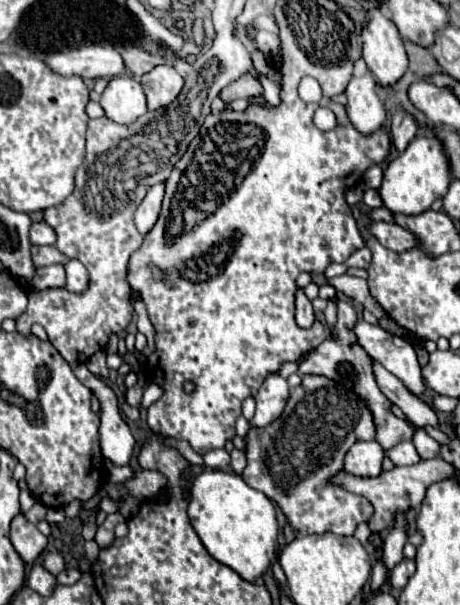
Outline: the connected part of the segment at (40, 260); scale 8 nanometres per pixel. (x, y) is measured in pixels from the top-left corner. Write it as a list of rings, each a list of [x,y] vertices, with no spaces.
[[[32,246],[34,266],[50,266],[50,264],[66,264],[70,258],[62,254],[56,246]]]

